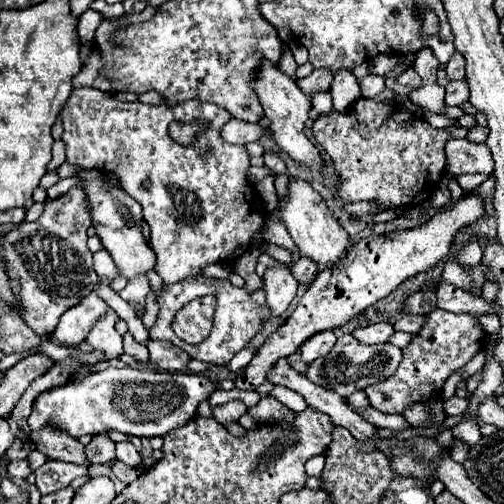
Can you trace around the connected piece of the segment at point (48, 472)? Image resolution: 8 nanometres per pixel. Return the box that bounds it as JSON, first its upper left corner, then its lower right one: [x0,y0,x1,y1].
[34,459,88,495]

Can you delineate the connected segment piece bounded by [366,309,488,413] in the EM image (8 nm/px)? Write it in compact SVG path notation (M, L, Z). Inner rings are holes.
M444 309L430 311L420 333L408 347L402 349L404 357L398 365L398 371L376 385L368 385L366 395L370 399L370 405L382 413L402 413L402 409L410 403L440 395L444 381L452 375L452 371L460 369L482 349L486 337L488 335L484 327L474 313L450 313Z

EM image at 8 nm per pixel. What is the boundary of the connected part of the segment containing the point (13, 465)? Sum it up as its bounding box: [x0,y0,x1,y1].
[8,459,32,479]

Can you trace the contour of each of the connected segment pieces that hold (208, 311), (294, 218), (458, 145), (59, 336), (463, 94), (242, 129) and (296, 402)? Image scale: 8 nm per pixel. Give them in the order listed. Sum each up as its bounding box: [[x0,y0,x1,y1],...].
[[172,295,216,343],[278,181,352,267],[446,139,494,177],[50,293,108,345],[446,81,468,105],[222,119,262,145],[270,387,308,413]]

